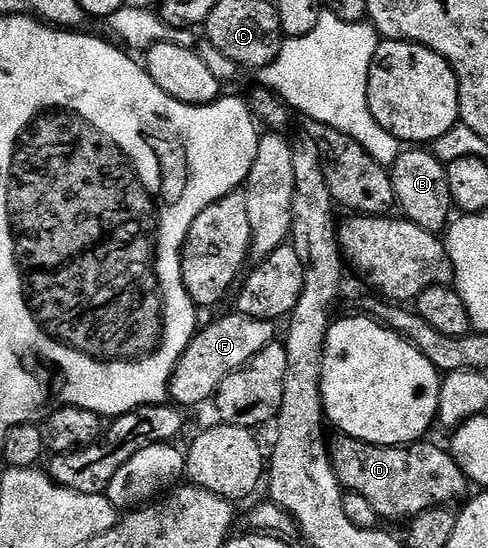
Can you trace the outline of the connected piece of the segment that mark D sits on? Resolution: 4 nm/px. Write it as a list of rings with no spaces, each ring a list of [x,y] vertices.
[[[340,433],[339,439],[329,446],[331,461],[335,464],[335,474],[339,478],[339,483],[343,485],[344,491],[360,494],[377,508],[380,519],[404,518],[410,520],[418,516],[421,512],[432,510],[438,506],[450,507],[451,502],[458,498],[468,497],[467,489],[469,483],[467,477],[461,472],[457,460],[451,454],[450,449],[434,446],[428,440],[420,440],[414,444],[406,446],[378,446],[362,442],[356,438],[350,438],[348,434]]]

